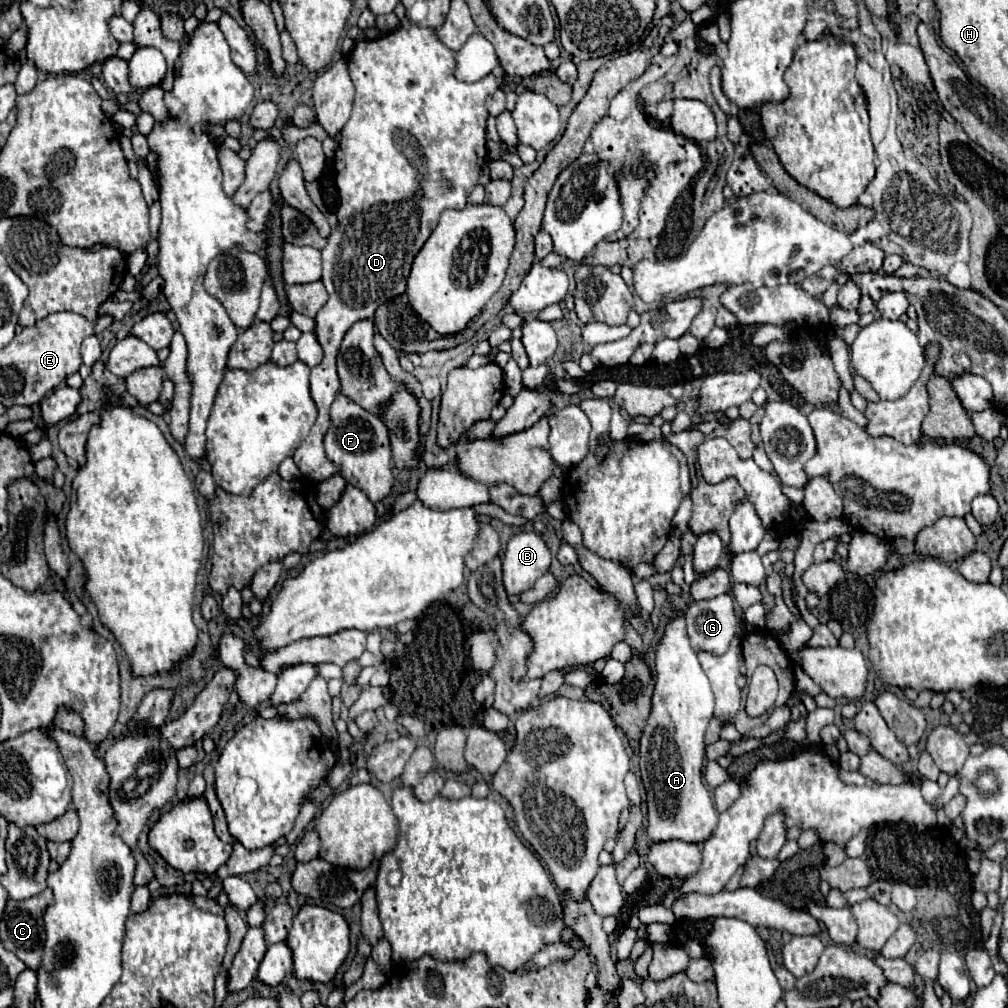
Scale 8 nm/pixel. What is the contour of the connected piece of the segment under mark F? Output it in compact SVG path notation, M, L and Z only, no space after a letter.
M341 392L335 396L331 404L331 424L323 436L325 454L337 466L337 474L341 474L347 484L363 490L371 502L379 502L389 496L393 488L393 474L391 474L391 446L389 446L389 432L383 420L377 414L363 410L351 398L343 396Z

